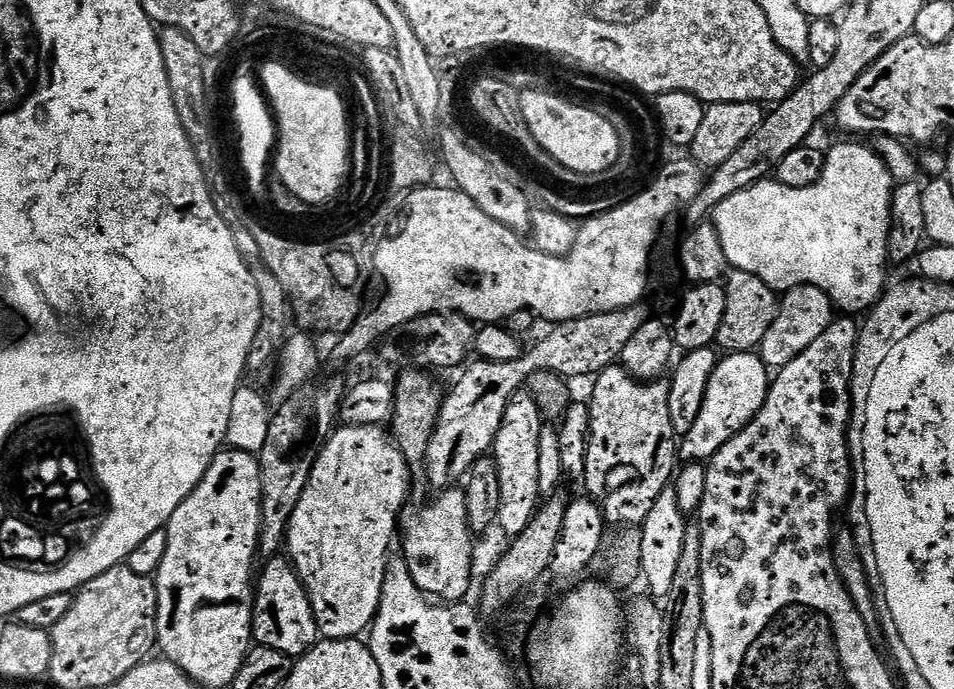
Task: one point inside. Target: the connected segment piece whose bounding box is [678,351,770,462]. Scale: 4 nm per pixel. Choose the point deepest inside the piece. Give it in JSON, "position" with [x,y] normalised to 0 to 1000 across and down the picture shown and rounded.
{"position":[774,563]}

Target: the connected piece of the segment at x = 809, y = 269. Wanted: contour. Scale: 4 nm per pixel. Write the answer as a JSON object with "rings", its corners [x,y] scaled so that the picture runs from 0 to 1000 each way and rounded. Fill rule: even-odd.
{"rings":[[[881,209],[877,215],[867,216],[864,245],[861,255],[852,269],[845,270],[843,274],[829,273],[810,264],[808,260],[798,261],[782,276],[774,276],[774,282],[765,283],[761,287],[744,313],[745,324],[748,327],[751,347],[755,350],[757,363],[761,369],[764,385],[773,395],[790,398],[810,424],[814,427],[825,427],[832,418],[856,418],[865,424],[868,437],[871,438],[873,448],[881,456],[897,456],[893,453],[909,454],[918,446],[920,437],[929,424],[927,415],[927,388],[933,383],[931,374],[931,329],[933,328],[933,305],[935,303],[935,274],[937,263],[933,247],[925,235],[925,229],[919,224],[917,213],[906,209]]]}

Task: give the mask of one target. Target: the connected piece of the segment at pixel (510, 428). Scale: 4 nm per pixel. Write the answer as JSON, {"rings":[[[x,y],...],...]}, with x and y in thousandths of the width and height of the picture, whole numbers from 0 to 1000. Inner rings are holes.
{"rings":[[[553,567],[539,569],[529,592],[525,621],[521,627],[520,643],[516,646],[515,660],[522,682],[522,734],[520,755],[522,766],[540,781],[551,769],[567,721],[564,700],[565,630],[568,620],[566,595]]]}

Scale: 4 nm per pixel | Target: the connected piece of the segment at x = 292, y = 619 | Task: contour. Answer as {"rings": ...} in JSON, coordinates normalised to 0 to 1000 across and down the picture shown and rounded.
{"rings":[[[285,810],[270,830],[264,885],[264,926],[274,940],[286,940],[296,949],[313,955],[332,933],[331,898],[323,872],[323,858],[310,826],[298,810]]]}

